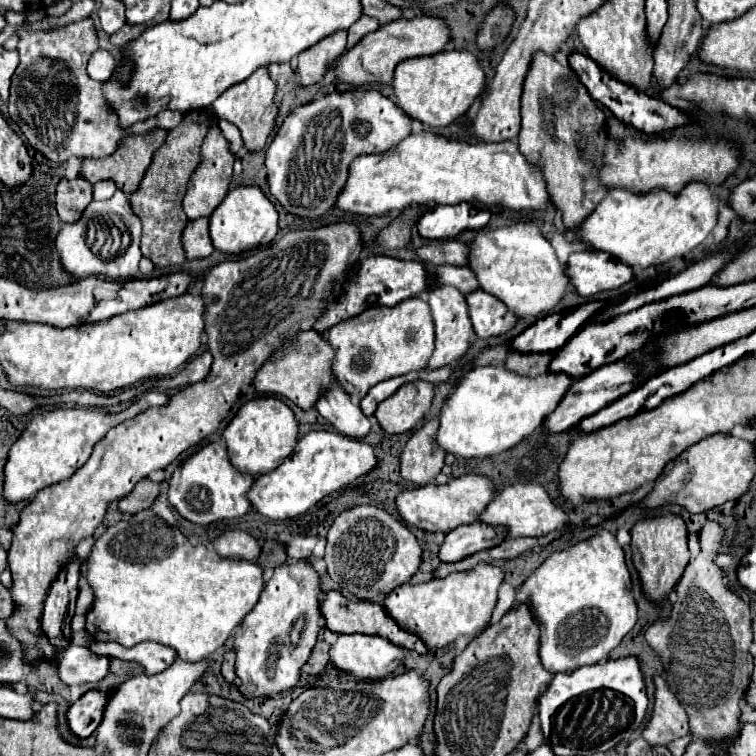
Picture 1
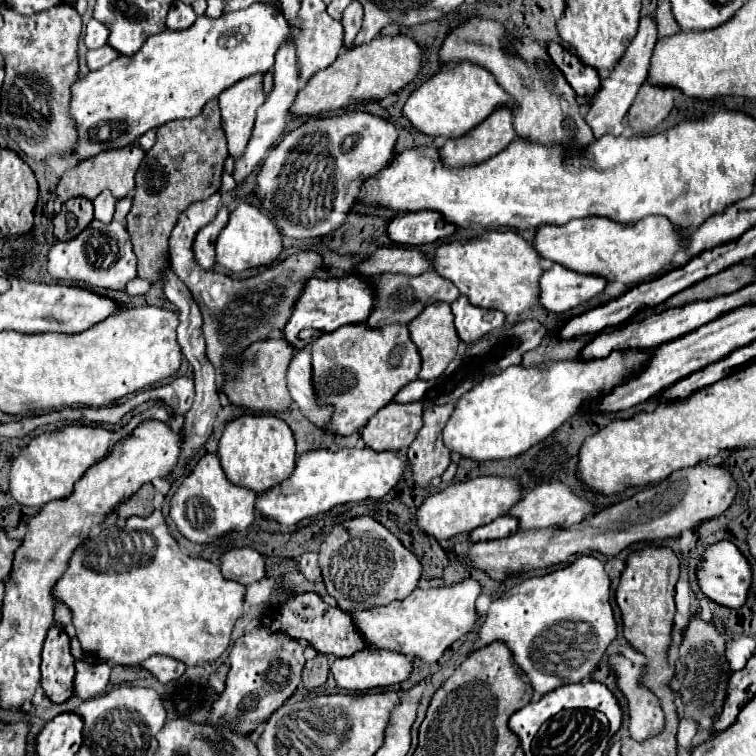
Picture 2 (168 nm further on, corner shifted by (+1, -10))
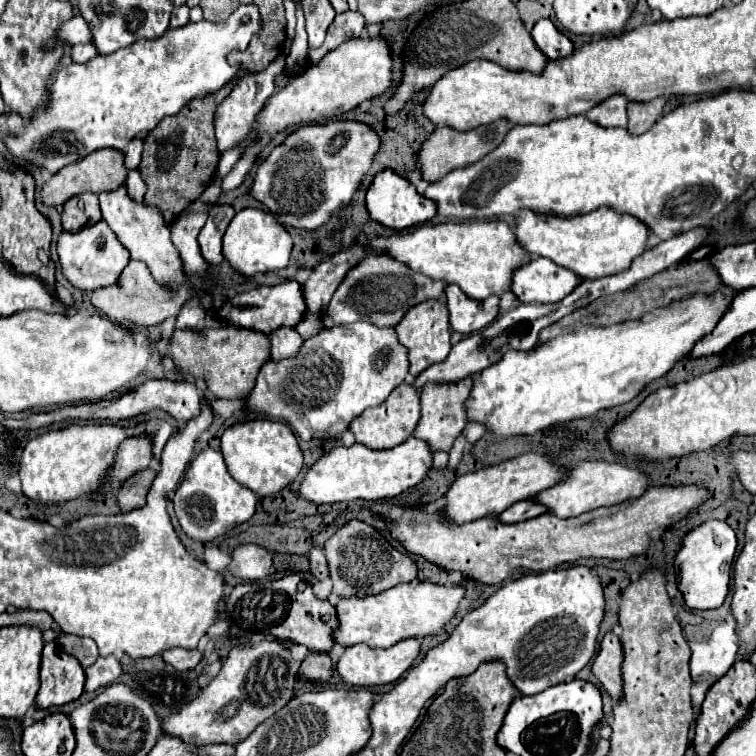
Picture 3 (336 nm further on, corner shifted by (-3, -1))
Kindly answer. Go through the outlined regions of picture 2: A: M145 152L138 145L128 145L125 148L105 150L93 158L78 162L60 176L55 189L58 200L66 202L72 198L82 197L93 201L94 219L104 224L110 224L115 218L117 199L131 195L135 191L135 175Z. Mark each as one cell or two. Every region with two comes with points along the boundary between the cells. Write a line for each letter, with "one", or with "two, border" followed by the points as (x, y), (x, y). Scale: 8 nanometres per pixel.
A: two, border (117, 198), (107, 189), (104, 189), (92, 200)

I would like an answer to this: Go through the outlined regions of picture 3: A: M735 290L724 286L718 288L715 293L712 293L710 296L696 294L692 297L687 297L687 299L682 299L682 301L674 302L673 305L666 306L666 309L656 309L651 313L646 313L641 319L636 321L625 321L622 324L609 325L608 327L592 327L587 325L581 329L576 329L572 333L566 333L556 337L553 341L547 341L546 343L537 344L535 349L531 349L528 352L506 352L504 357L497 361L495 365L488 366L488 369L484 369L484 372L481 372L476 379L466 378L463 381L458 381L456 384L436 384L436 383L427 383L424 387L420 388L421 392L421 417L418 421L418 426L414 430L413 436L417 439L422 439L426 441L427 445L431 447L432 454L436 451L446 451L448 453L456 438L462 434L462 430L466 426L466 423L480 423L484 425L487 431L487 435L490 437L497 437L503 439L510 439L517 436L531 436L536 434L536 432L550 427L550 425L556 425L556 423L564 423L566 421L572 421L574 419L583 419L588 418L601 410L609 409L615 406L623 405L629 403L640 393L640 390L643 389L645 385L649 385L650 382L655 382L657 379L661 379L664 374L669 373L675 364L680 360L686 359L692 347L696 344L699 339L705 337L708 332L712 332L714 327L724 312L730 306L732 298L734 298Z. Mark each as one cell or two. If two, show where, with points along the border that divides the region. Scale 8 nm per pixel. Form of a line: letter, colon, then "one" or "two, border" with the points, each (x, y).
A: two, border (473, 380), (463, 403), (463, 410), (467, 421)

